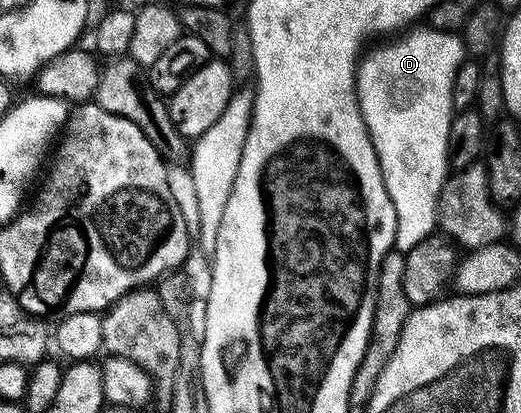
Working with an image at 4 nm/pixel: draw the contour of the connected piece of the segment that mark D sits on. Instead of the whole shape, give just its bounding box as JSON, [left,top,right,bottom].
[356,26,466,253]

